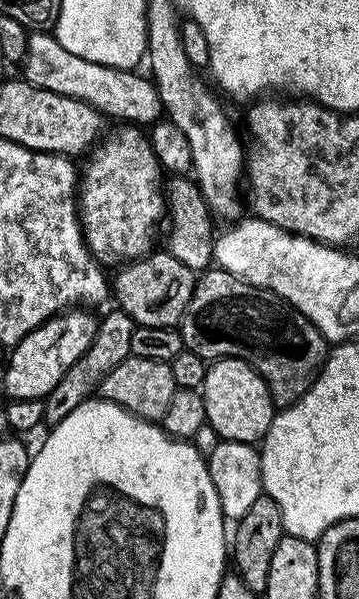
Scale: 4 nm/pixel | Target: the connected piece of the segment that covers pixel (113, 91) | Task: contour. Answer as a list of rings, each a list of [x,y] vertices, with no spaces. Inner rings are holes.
[[[31,32],[27,35],[27,55],[21,63],[22,77],[45,92],[57,92],[57,96],[69,96],[88,102],[94,110],[108,119],[120,118],[123,124],[150,128],[164,117],[163,101],[154,81],[146,73],[122,70],[93,60],[81,60],[74,52],[61,48],[51,32]],[[111,117],[111,118],[110,118]]]

